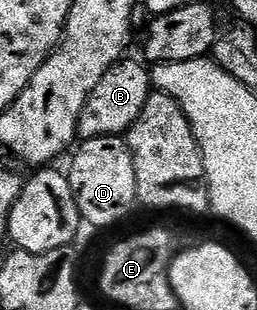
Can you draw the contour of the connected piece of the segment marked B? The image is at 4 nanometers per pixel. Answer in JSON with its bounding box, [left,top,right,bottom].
[78,59,152,141]

